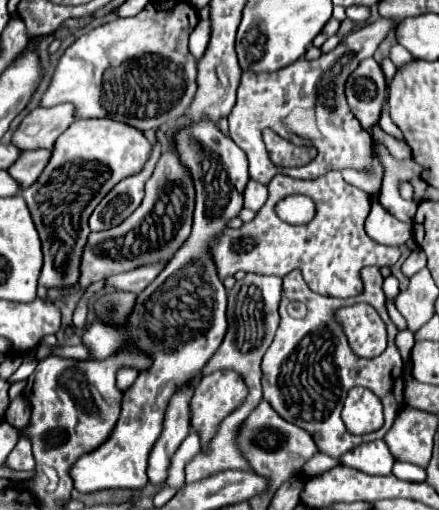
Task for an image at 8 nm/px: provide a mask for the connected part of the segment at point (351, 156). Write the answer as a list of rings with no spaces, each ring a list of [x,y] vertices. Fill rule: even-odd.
[[[381,17],[375,23],[349,33],[329,53],[323,53],[315,61],[299,59],[293,65],[279,69],[277,73],[243,73],[237,89],[237,103],[231,111],[231,139],[247,153],[249,175],[255,181],[267,185],[275,175],[275,165],[261,139],[261,131],[271,127],[283,139],[297,145],[315,145],[317,157],[303,167],[285,167],[283,173],[297,179],[315,179],[331,169],[367,169],[371,165],[369,145],[371,135],[361,127],[345,101],[345,81],[349,73],[367,57],[373,57],[377,45],[387,37],[391,29],[397,29],[399,21],[393,17]]]

